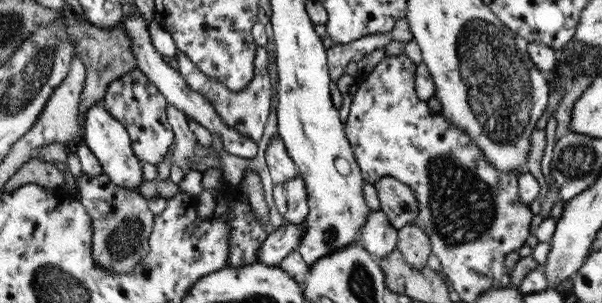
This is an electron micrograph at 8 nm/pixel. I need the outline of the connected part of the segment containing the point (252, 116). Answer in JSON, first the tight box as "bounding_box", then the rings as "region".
{"bounding_box":[176,47,272,141],"region":[[[259,47],[254,61],[254,79],[242,89],[242,91],[230,91],[223,83],[204,75],[186,55],[183,55],[179,50],[176,54],[178,62],[178,71],[182,74],[188,87],[192,91],[203,95],[220,115],[222,121],[230,127],[234,127],[234,131],[250,137],[254,141],[262,139],[264,135],[264,126],[268,121],[268,115],[272,112],[272,84],[270,84],[270,75],[268,74],[269,56],[266,49]]]}

